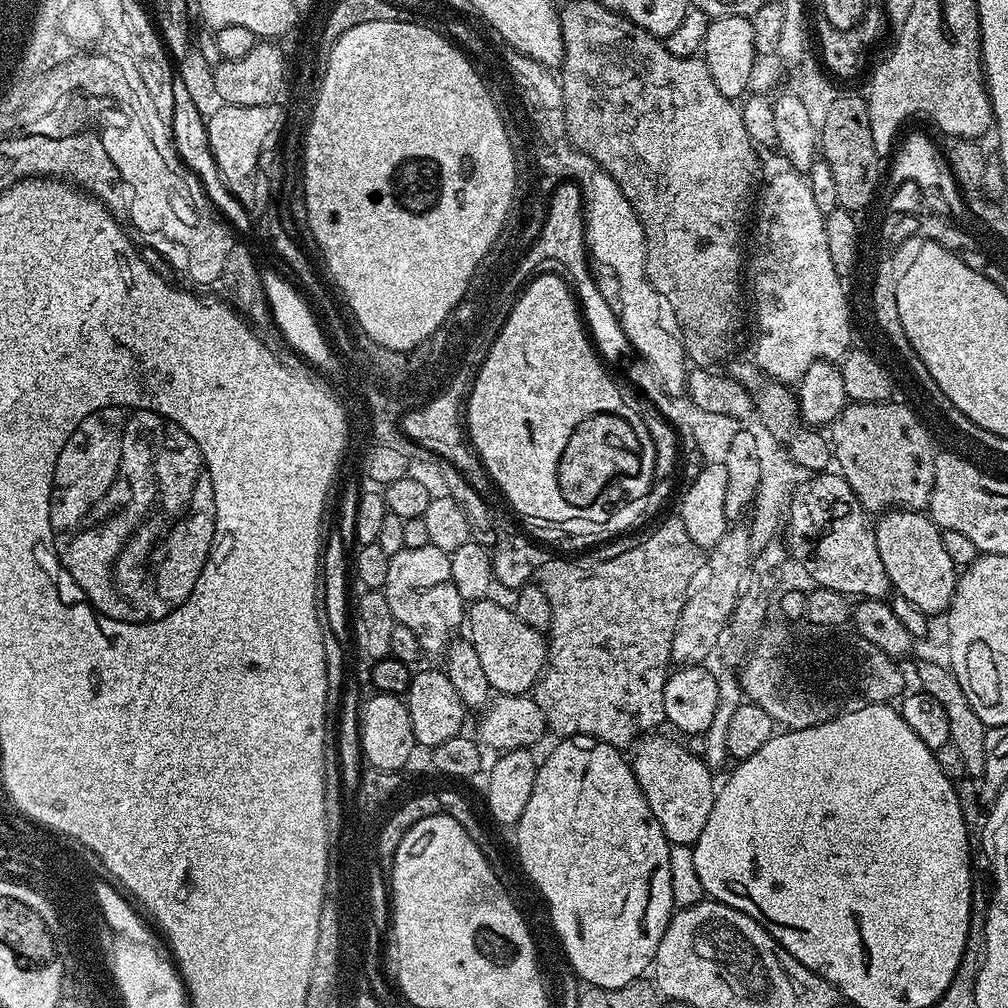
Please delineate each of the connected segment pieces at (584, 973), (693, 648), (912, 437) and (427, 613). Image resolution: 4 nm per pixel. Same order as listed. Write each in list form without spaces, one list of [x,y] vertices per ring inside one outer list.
[[[570,736],[559,741],[560,745],[545,760],[539,761],[534,778],[534,791],[530,794],[530,802],[526,802],[526,810],[522,810],[522,818],[514,825],[516,832],[516,852],[520,855],[520,864],[524,872],[536,883],[538,891],[544,895],[548,903],[548,912],[552,915],[552,924],[556,927],[556,936],[568,955],[567,967],[575,972],[585,985],[594,988],[617,988],[641,979],[644,972],[653,967],[658,942],[662,942],[662,934],[666,934],[666,926],[672,920],[674,905],[670,890],[670,843],[663,828],[654,816],[647,799],[636,781],[633,765],[629,757],[613,744],[602,742],[593,736]]]
[[[729,527],[714,548],[705,557],[697,573],[690,580],[687,600],[683,604],[678,626],[671,646],[671,658],[678,666],[696,666],[702,663],[714,650],[721,636],[727,631],[728,621],[736,606],[754,556],[753,537],[747,527]]]
[[[849,402],[838,414],[838,418],[832,421],[830,431],[834,460],[836,464],[840,463],[839,475],[854,490],[857,500],[869,514],[879,513],[889,506],[909,510],[927,509],[932,454],[916,414],[910,413],[907,407],[889,402]]]
[[[427,544],[418,550],[403,548],[398,554],[389,556],[390,570],[386,573],[383,594],[390,602],[390,614],[398,624],[414,630],[421,653],[432,656],[447,653],[449,644],[457,635],[456,627],[466,620],[466,602],[450,578],[450,555],[438,550],[438,546]]]

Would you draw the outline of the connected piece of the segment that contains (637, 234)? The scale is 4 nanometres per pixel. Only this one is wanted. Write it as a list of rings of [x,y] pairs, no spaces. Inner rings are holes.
[[[602,169],[592,178],[588,195],[583,200],[584,242],[591,259],[596,259],[604,268],[612,268],[616,275],[616,284],[620,287],[618,315],[631,351],[637,352],[640,355],[637,357],[652,367],[654,375],[660,372],[659,376],[664,376],[664,384],[668,384],[672,392],[683,397],[688,386],[690,364],[684,355],[684,341],[679,331],[668,329],[670,312],[665,297],[654,290],[644,272],[646,234],[634,206],[630,206],[626,194],[622,194],[618,182]]]

